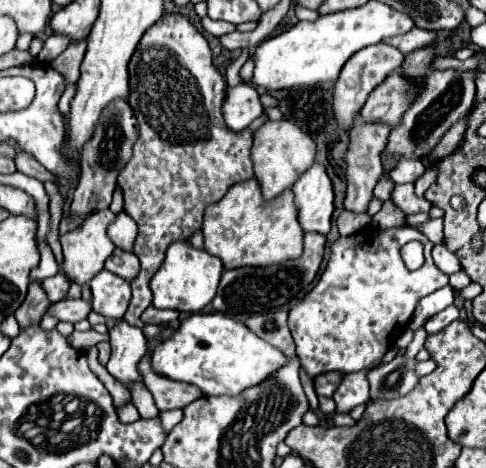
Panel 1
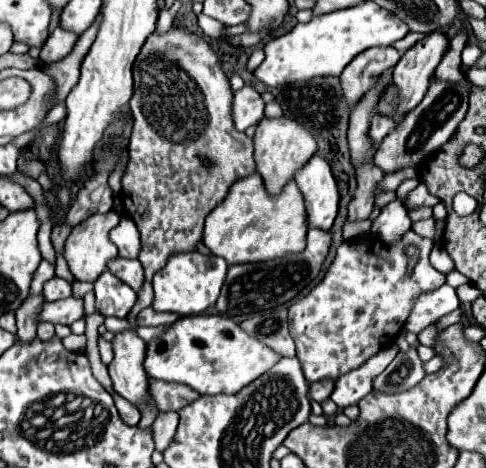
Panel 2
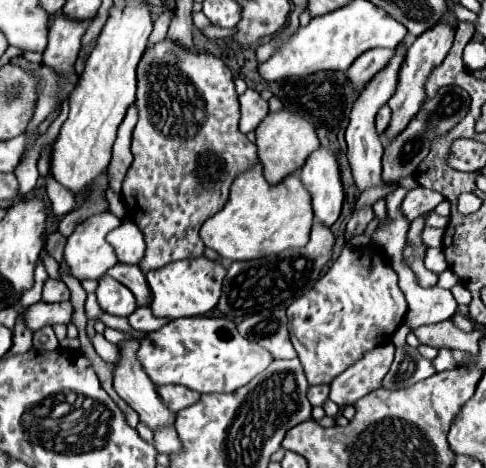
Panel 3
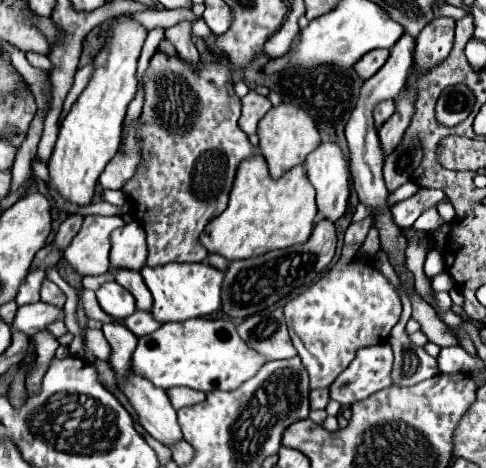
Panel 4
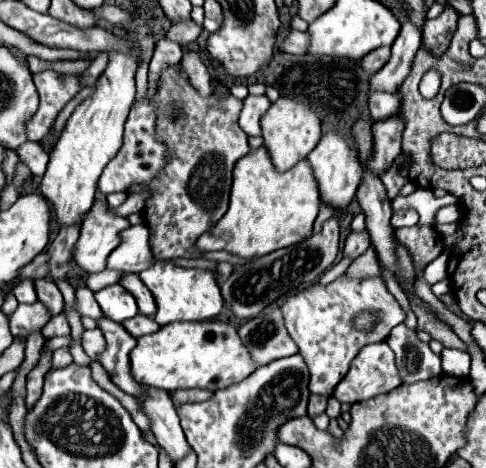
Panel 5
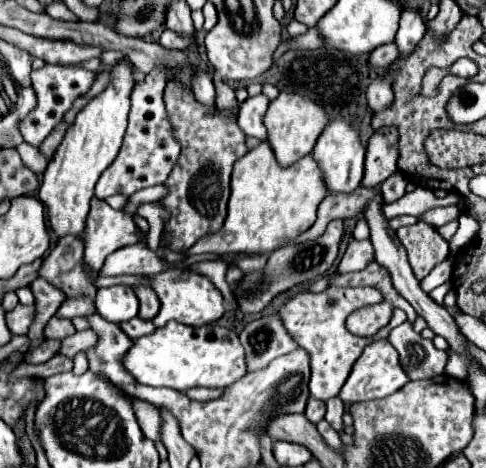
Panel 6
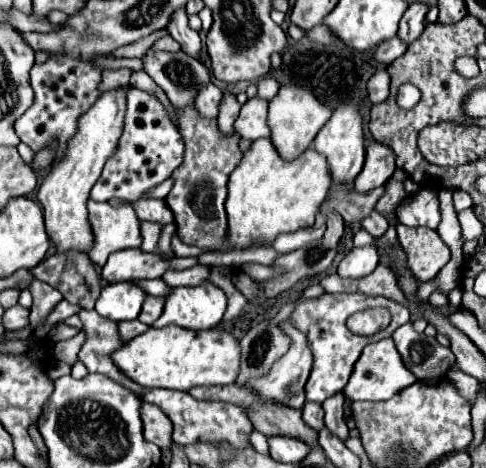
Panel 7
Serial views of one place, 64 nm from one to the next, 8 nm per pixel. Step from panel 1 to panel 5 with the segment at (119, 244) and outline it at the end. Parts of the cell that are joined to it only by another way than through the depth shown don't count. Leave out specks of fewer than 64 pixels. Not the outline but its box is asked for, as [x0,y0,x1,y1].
[108,224,154,274]

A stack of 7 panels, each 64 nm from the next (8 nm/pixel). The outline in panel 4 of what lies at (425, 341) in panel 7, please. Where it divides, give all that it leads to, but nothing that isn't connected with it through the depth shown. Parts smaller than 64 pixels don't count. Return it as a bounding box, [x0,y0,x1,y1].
[388,316,440,386]

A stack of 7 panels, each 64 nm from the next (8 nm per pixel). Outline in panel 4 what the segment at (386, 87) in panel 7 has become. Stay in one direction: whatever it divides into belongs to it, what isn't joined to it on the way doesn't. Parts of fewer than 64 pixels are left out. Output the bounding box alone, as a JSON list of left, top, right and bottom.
[374,100,396,126]

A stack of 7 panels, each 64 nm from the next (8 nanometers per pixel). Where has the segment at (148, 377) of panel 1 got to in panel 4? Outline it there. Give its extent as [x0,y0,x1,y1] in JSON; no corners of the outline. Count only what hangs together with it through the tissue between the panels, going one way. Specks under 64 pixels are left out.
[168,388,206,410]

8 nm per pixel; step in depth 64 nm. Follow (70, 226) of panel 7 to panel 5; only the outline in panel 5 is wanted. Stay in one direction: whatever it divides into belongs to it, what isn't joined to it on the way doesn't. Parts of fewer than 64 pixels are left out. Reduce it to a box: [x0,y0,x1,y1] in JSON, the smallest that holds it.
[40,52,136,226]

